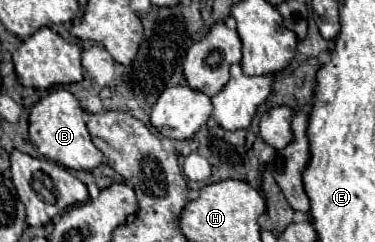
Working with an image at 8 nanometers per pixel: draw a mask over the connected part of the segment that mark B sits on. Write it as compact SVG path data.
M63 87L50 90L30 108L30 140L42 156L72 170L94 170L104 162L104 154L92 144L78 100Z

